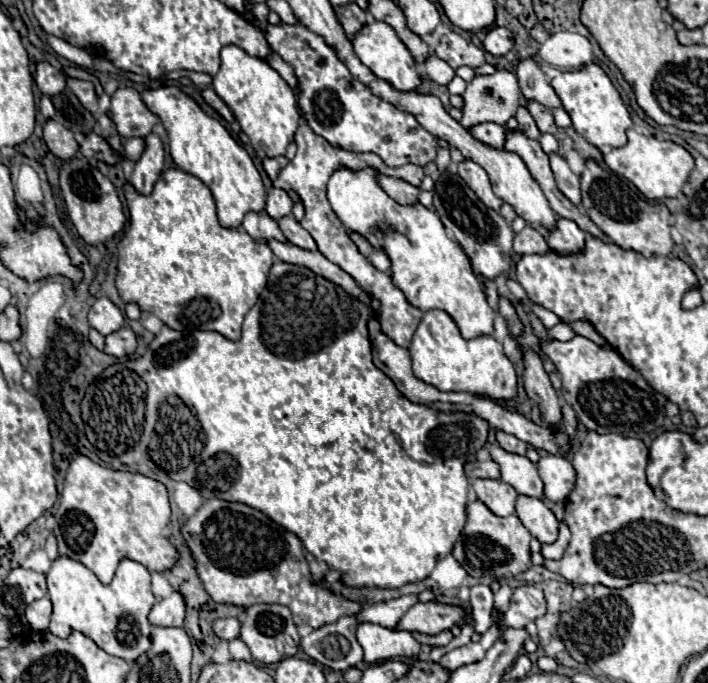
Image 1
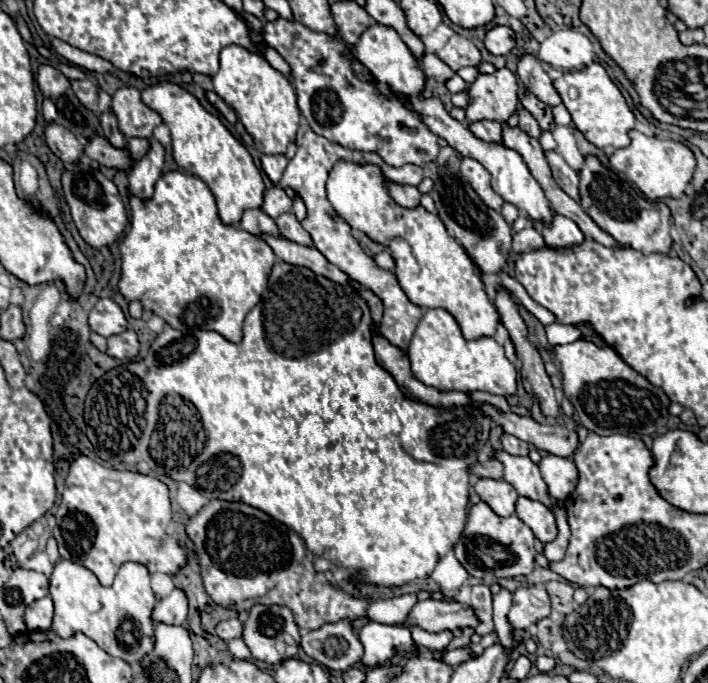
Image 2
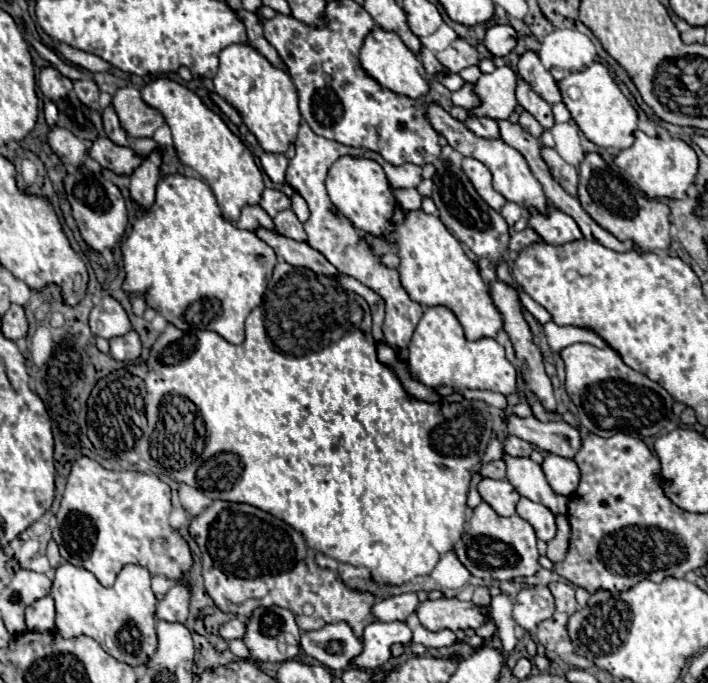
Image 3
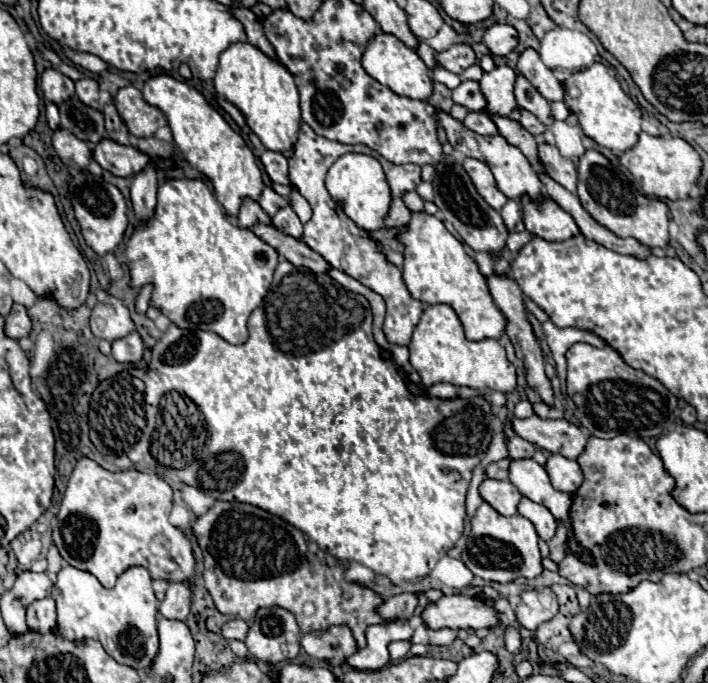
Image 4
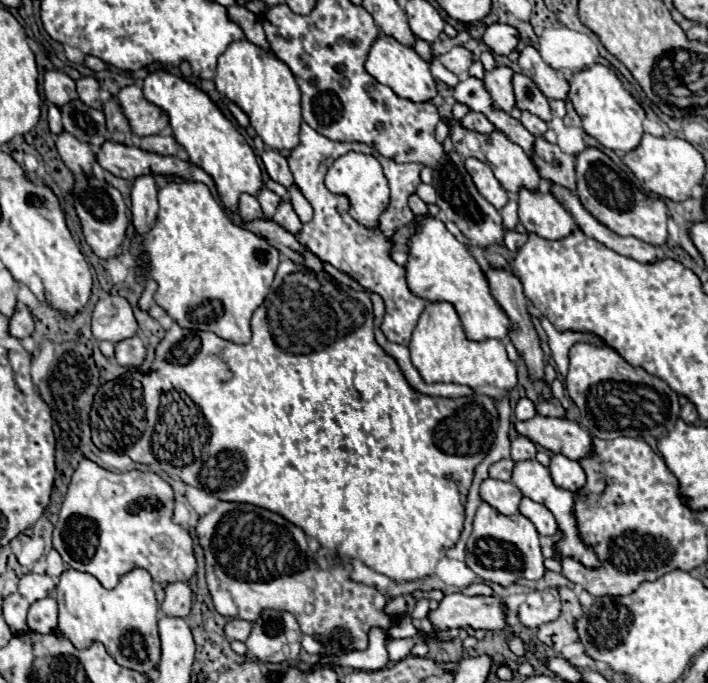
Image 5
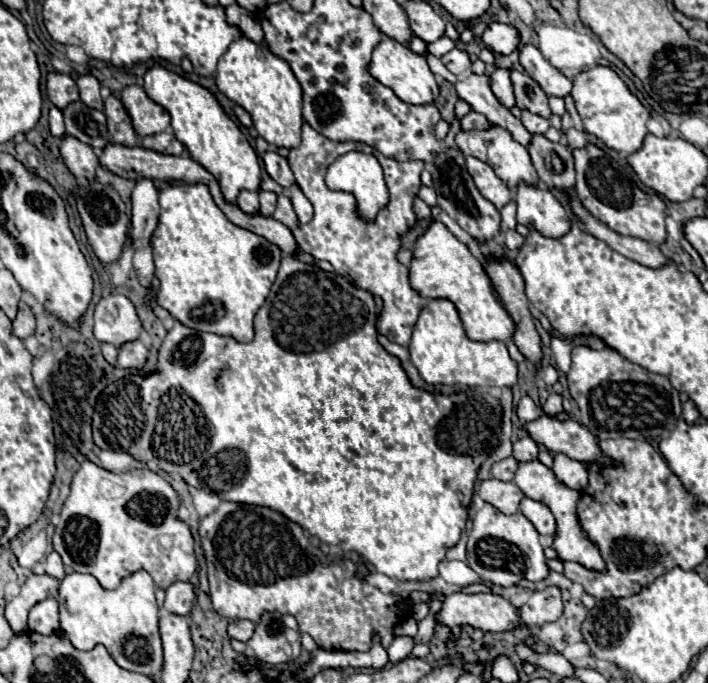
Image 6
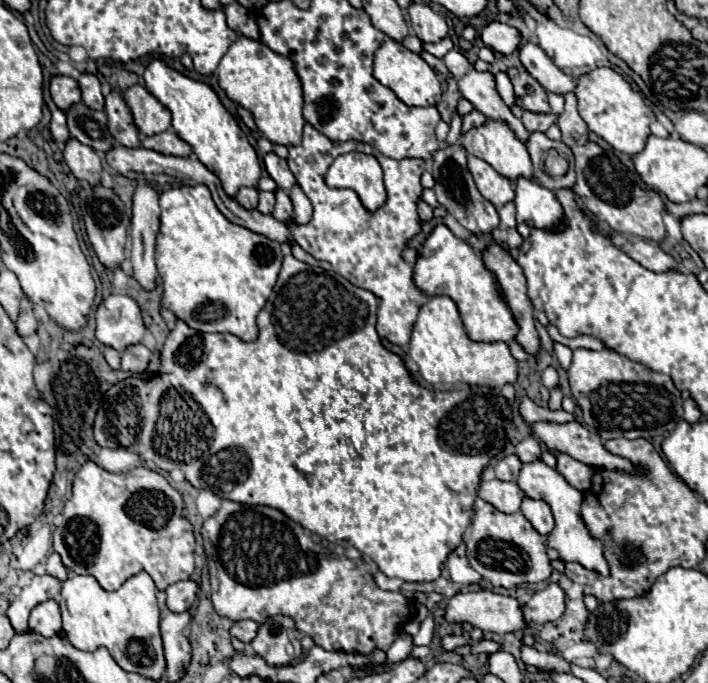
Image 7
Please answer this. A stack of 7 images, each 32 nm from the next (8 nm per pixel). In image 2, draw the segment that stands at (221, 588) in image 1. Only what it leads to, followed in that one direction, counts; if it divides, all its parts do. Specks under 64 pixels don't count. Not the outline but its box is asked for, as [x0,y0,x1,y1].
[186,500,368,630]

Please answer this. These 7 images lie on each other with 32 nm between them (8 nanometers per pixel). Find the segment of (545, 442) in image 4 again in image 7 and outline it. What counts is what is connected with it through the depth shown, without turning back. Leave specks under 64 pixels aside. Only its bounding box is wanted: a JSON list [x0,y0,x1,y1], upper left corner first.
[530,420,632,472]

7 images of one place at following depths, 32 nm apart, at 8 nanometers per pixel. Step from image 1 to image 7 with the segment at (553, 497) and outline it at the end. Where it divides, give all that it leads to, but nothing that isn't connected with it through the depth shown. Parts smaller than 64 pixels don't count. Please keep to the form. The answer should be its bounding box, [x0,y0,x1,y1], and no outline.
[554,454,592,492]

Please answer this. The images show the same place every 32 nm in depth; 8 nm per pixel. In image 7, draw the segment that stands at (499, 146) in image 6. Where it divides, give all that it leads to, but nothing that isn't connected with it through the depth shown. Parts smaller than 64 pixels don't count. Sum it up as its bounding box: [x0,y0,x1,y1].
[460,120,534,182]

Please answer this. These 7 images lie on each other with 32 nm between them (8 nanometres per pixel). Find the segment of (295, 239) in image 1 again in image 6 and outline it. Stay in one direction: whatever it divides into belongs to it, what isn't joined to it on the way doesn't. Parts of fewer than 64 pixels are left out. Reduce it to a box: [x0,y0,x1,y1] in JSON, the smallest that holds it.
[272,196,300,230]

